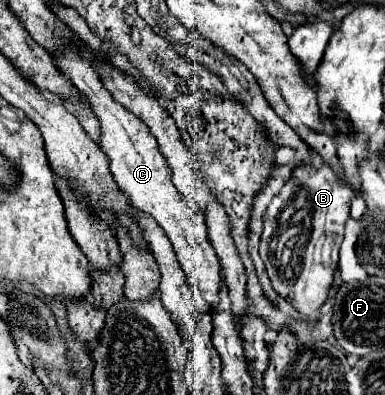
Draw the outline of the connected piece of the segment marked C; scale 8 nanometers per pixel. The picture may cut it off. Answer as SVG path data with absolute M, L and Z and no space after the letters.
M62 56L62 60L56 60L60 72L70 78L70 82L90 100L96 116L102 124L102 152L110 160L110 170L114 174L114 180L122 194L128 196L130 204L152 216L156 224L166 232L174 246L174 254L188 276L192 284L198 286L202 298L208 302L210 310L218 306L218 290L220 290L220 268L218 258L214 256L214 250L210 248L208 236L206 236L206 224L204 216L192 208L186 206L182 194L170 184L170 170L166 168L166 160L162 160L162 154L158 154L156 140L146 132L146 126L128 112L122 104L114 102L110 92L102 88L102 82L98 80L98 72L86 60L78 60L78 56Z

